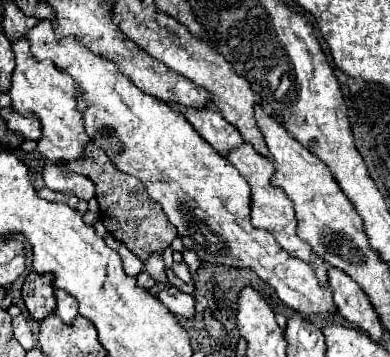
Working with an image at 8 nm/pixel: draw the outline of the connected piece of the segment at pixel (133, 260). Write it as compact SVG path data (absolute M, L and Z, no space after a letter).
M112 235L106 237L106 245L120 253L120 257L122 257L122 261L124 261L124 271L126 271L128 275L138 275L138 273L144 269L144 263L142 263L124 243L120 243L120 241L114 239Z

